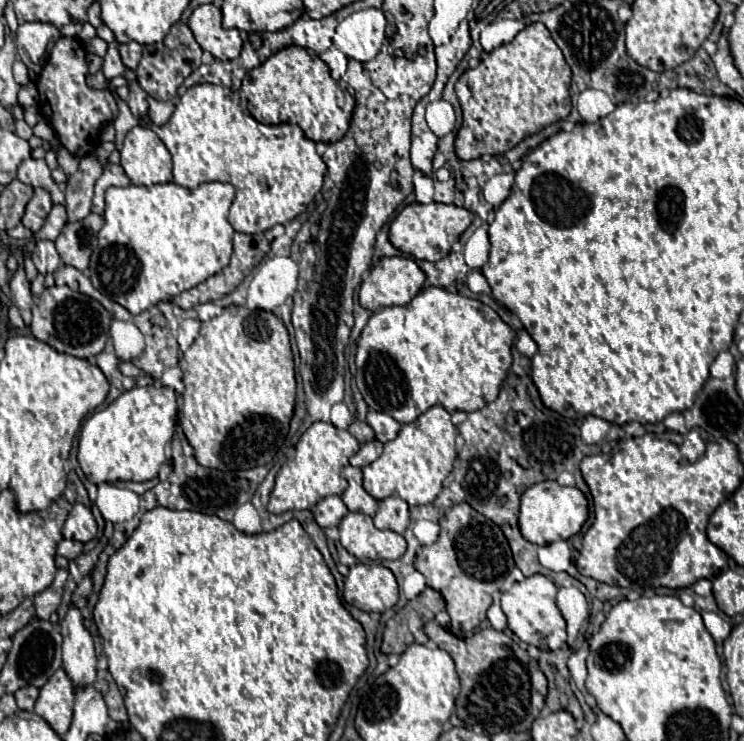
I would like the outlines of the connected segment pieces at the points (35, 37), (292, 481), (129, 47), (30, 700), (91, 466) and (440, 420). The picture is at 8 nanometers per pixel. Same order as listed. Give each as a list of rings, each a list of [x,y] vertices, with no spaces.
[[[25,22],[17,28],[15,42],[17,42],[17,46],[27,50],[31,62],[39,64],[39,60],[43,58],[43,54],[47,50],[47,44],[51,40],[57,40],[59,36],[61,36],[59,28],[49,22]]]
[[[313,422],[299,438],[295,446],[295,458],[281,466],[267,510],[271,514],[281,514],[287,510],[307,510],[325,496],[341,494],[347,488],[347,480],[341,476],[341,468],[349,464],[349,458],[357,454],[357,450],[359,442],[347,430],[335,428],[331,422]]]
[[[129,42],[129,44],[121,44],[119,46],[119,54],[121,54],[121,60],[127,68],[131,70],[137,70],[137,64],[141,60],[141,44],[137,42]]]
[[[33,686],[19,688],[19,690],[15,692],[15,700],[17,700],[19,710],[33,712],[33,704],[35,704],[35,700],[37,700],[37,694],[39,694],[39,690],[37,690],[37,688],[33,688]]]
[[[153,384],[153,386],[133,386],[131,390],[123,392],[115,402],[111,402],[107,408],[95,412],[81,428],[79,436],[79,454],[77,460],[87,476],[89,482],[101,484],[101,482],[117,482],[117,480],[133,480],[133,482],[145,482],[159,474],[159,468],[165,464],[165,448],[171,442],[173,430],[175,430],[175,416],[177,416],[177,398],[175,392]]]
[[[433,406],[421,414],[415,422],[403,424],[397,438],[383,446],[383,454],[363,468],[363,488],[375,498],[387,496],[403,498],[409,506],[431,504],[441,492],[441,484],[453,470],[455,462],[455,438],[457,428],[451,422],[449,412],[443,406]]]

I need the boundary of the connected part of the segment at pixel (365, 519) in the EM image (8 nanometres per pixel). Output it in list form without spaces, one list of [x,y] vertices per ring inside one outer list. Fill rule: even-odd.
[[[349,512],[341,522],[339,522],[339,534],[341,534],[341,544],[343,548],[357,556],[359,560],[397,560],[403,556],[407,542],[401,534],[393,530],[379,530],[373,526],[373,520],[361,512]]]

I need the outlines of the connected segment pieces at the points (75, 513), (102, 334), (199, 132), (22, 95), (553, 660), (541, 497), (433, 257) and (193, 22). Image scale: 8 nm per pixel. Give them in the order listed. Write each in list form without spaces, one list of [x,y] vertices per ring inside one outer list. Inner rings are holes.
[[[73,504],[65,524],[63,524],[63,536],[79,542],[89,542],[97,534],[97,524],[91,514],[91,510],[85,504]]]
[[[53,286],[45,288],[39,302],[33,306],[31,332],[37,340],[49,344],[57,352],[77,358],[91,358],[105,348],[109,336],[109,320],[111,314],[97,300],[81,292],[73,292],[69,286]]]
[[[197,84],[197,86],[191,86],[179,100],[179,104],[175,106],[175,112],[173,116],[163,124],[163,126],[153,126],[155,134],[161,138],[161,142],[167,146],[169,154],[173,156],[173,182],[183,186],[183,188],[197,188],[199,184],[203,182],[229,182],[237,188],[237,202],[233,202],[233,212],[237,208],[237,214],[231,214],[231,226],[237,230],[237,232],[243,232],[243,234],[257,234],[257,232],[265,232],[269,228],[273,228],[275,224],[285,224],[289,220],[293,220],[297,214],[301,214],[309,202],[315,198],[315,194],[321,190],[323,186],[323,174],[325,174],[325,164],[321,160],[321,156],[315,152],[315,142],[307,140],[301,132],[301,128],[297,124],[262,124],[256,121],[247,110],[247,100],[245,100],[245,111],[241,110],[237,98],[233,96],[233,92],[225,86],[215,86],[215,84]]]
[[[25,84],[25,86],[21,86],[21,90],[19,90],[19,104],[23,106],[23,108],[27,108],[27,106],[33,106],[37,102],[37,88],[35,88],[35,84]]]
[[[561,648],[557,652],[541,652],[539,656],[539,666],[543,674],[549,680],[549,694],[547,694],[547,708],[551,712],[567,710],[573,714],[573,718],[581,724],[583,722],[583,712],[581,706],[569,686],[569,670],[567,670],[567,658],[569,658],[569,648]]]
[[[543,480],[527,488],[521,496],[519,530],[525,540],[545,546],[555,540],[567,540],[575,536],[587,520],[587,498],[577,488],[559,486],[555,480]]]
[[[409,204],[405,206],[395,220],[389,226],[389,242],[413,256],[415,260],[427,260],[427,262],[437,262],[441,258],[445,258],[451,252],[451,244],[459,240],[459,236],[467,230],[467,226],[471,224],[473,214],[465,208],[457,208],[453,204]]]
[[[201,4],[193,10],[191,18],[189,18],[189,28],[197,40],[197,44],[211,52],[217,60],[233,60],[239,56],[241,52],[241,36],[239,36],[239,30],[237,28],[231,28],[231,30],[225,30],[221,26],[221,10],[213,4]]]

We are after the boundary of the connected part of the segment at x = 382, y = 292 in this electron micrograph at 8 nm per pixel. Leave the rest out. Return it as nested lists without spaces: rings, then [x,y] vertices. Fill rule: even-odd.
[[[403,256],[381,258],[361,282],[359,304],[371,312],[409,304],[409,300],[421,290],[423,282],[425,274],[415,260]]]

